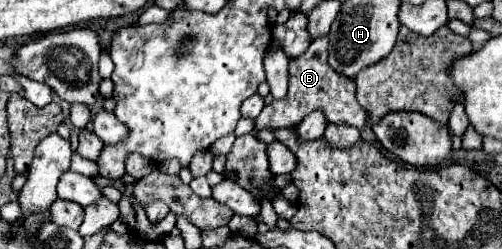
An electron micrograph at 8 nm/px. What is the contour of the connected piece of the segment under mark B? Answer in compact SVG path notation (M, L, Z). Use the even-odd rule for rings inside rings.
M321 37L315 39L309 45L309 55L301 55L297 59L291 59L289 63L289 91L287 97L281 101L273 101L271 105L265 105L261 115L255 119L255 133L265 131L265 129L279 129L279 127L293 127L301 123L309 113L313 111L323 111L329 123L335 125L353 125L357 129L365 127L367 111L359 107L355 99L355 81L351 79L341 79L329 63L327 63L327 53L329 53L329 39Z

